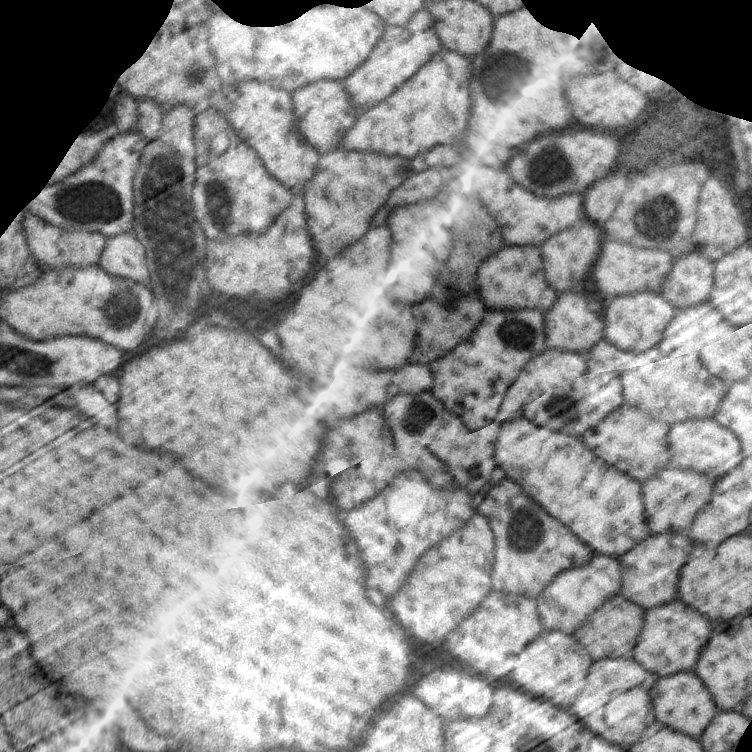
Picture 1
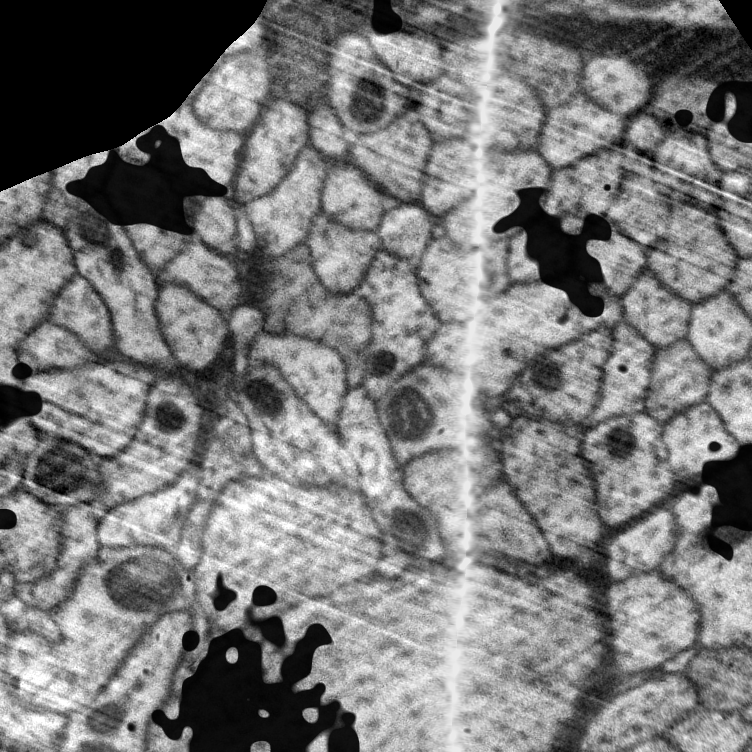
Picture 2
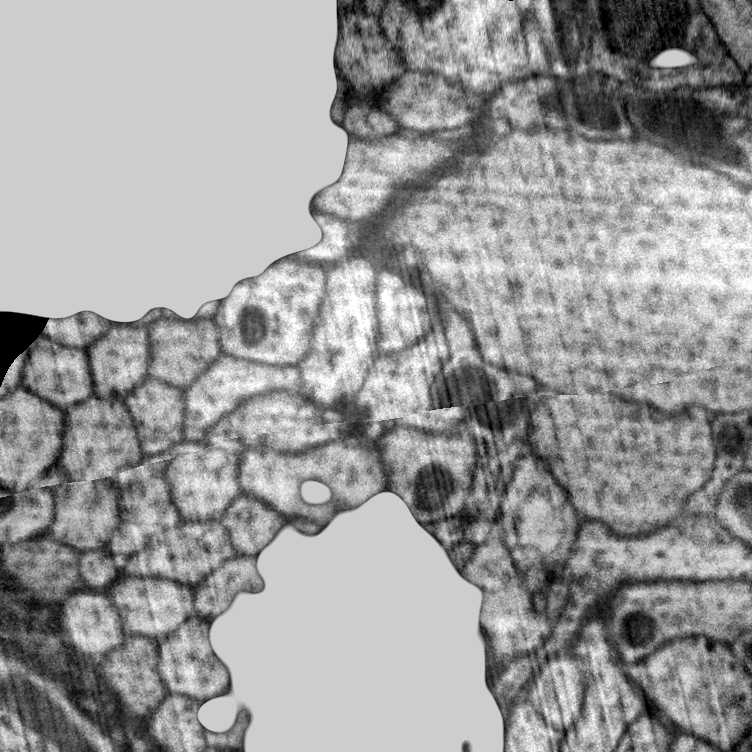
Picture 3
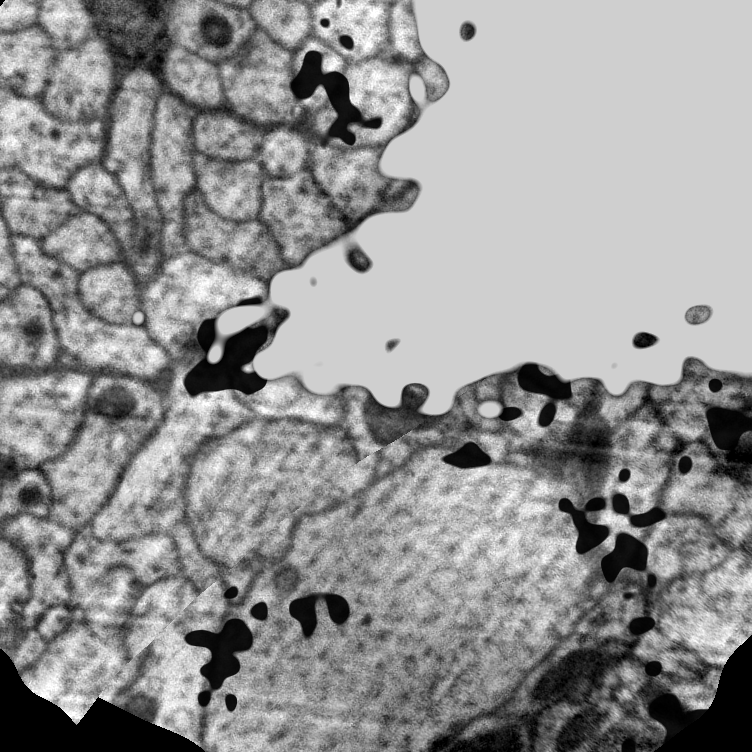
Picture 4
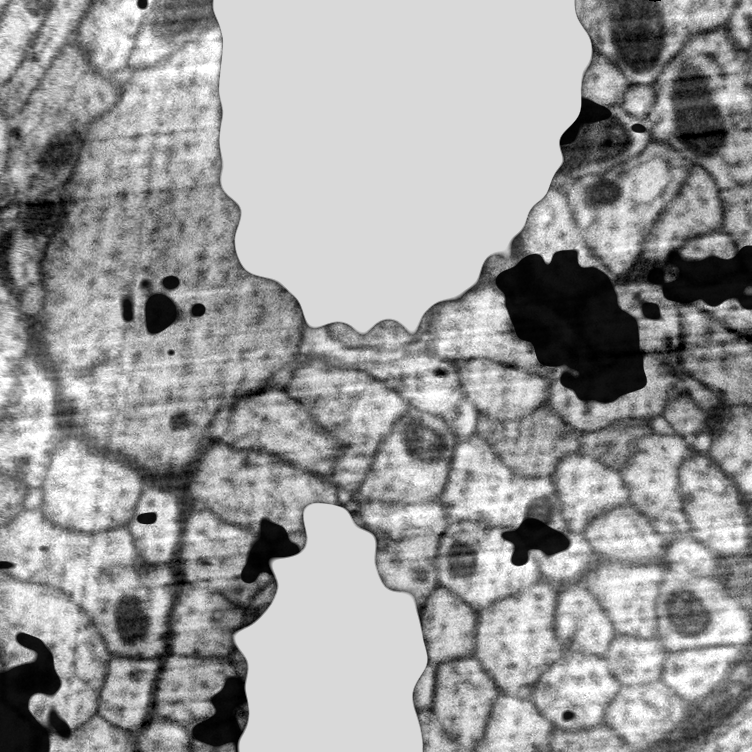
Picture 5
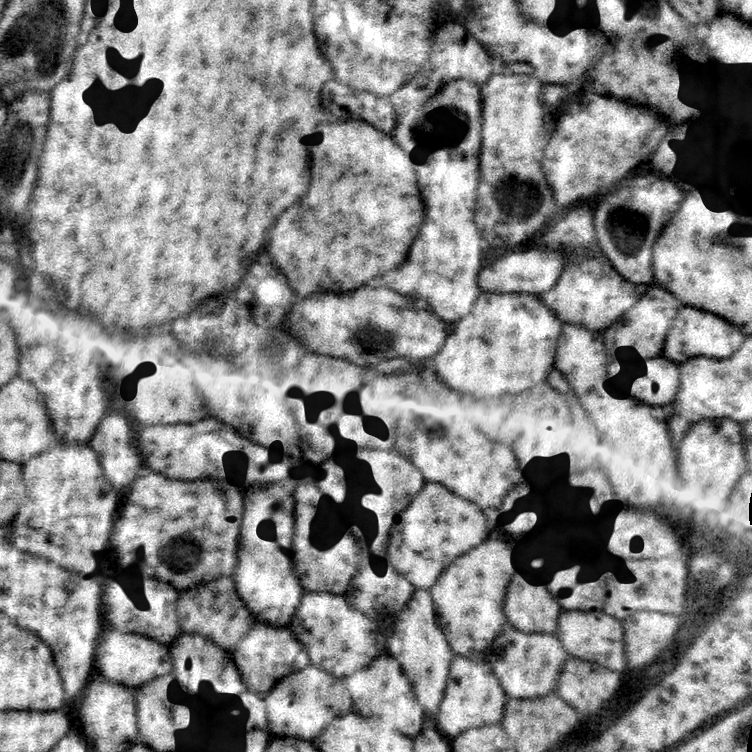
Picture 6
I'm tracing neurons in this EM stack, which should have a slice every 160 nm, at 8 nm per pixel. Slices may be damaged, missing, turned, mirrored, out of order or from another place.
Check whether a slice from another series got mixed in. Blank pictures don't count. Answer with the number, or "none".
none

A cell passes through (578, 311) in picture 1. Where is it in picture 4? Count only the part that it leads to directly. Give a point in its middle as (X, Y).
(282, 150)

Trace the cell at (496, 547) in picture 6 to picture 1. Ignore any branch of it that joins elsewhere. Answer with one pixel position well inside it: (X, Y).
(668, 381)

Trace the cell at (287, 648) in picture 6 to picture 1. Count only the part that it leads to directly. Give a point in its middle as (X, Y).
(651, 570)

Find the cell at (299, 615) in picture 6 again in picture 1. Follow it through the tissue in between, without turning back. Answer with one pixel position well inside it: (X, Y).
(672, 499)

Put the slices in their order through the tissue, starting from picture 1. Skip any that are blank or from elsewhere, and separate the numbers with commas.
1, 5, 2, 3, 4, 6

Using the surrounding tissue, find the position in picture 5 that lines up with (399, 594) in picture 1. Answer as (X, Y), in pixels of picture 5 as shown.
(234, 457)

